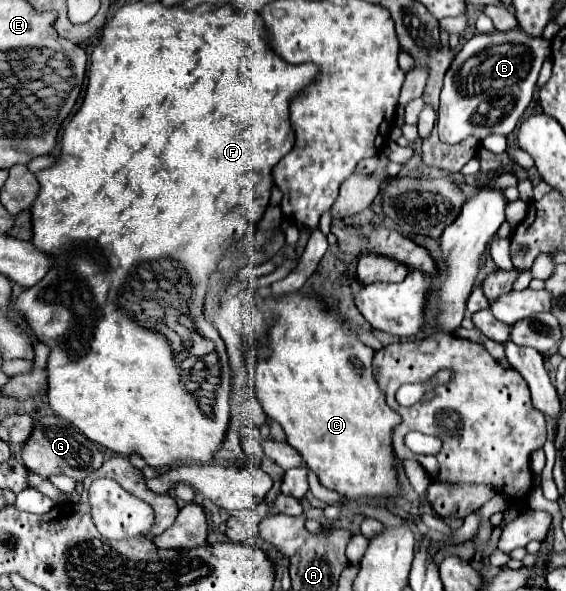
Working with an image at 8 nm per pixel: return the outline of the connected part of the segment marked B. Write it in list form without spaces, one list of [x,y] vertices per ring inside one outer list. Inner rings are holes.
[[[520,27],[474,35],[466,41],[444,75],[436,119],[440,141],[456,145],[468,137],[482,141],[488,135],[510,135],[532,101],[536,79],[546,57],[550,57],[550,41],[528,37]]]

